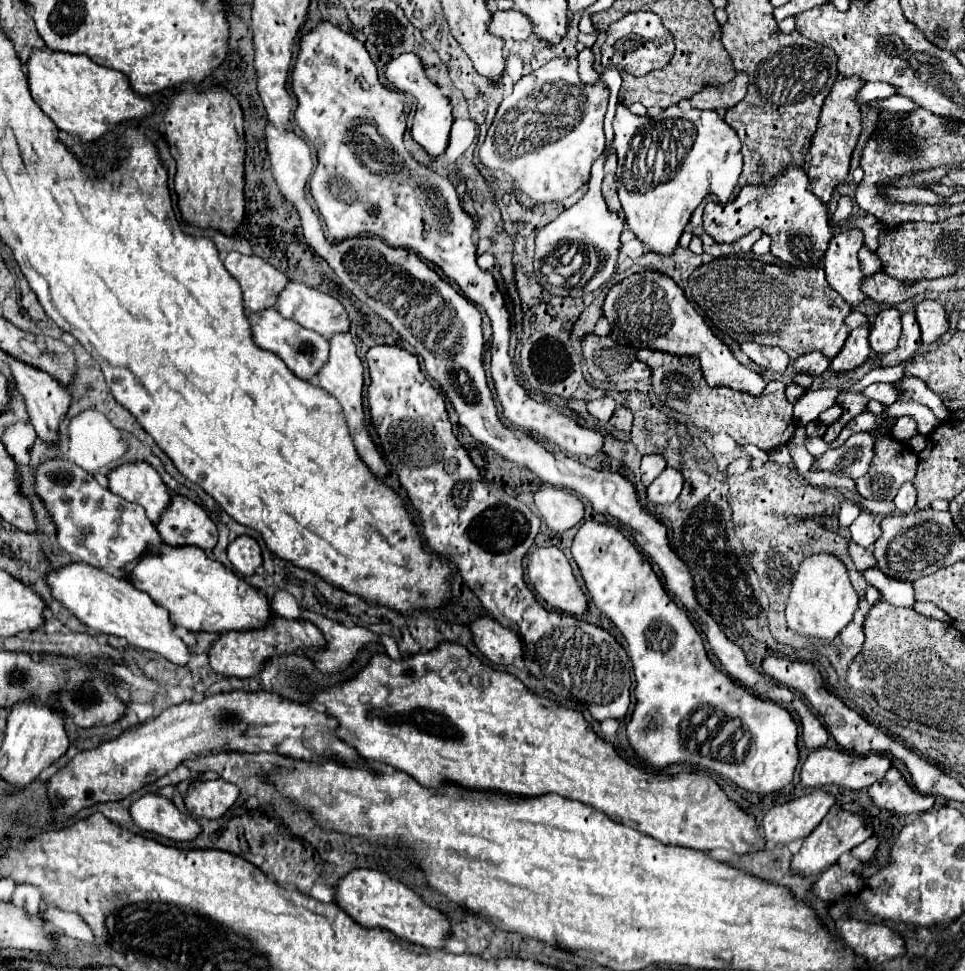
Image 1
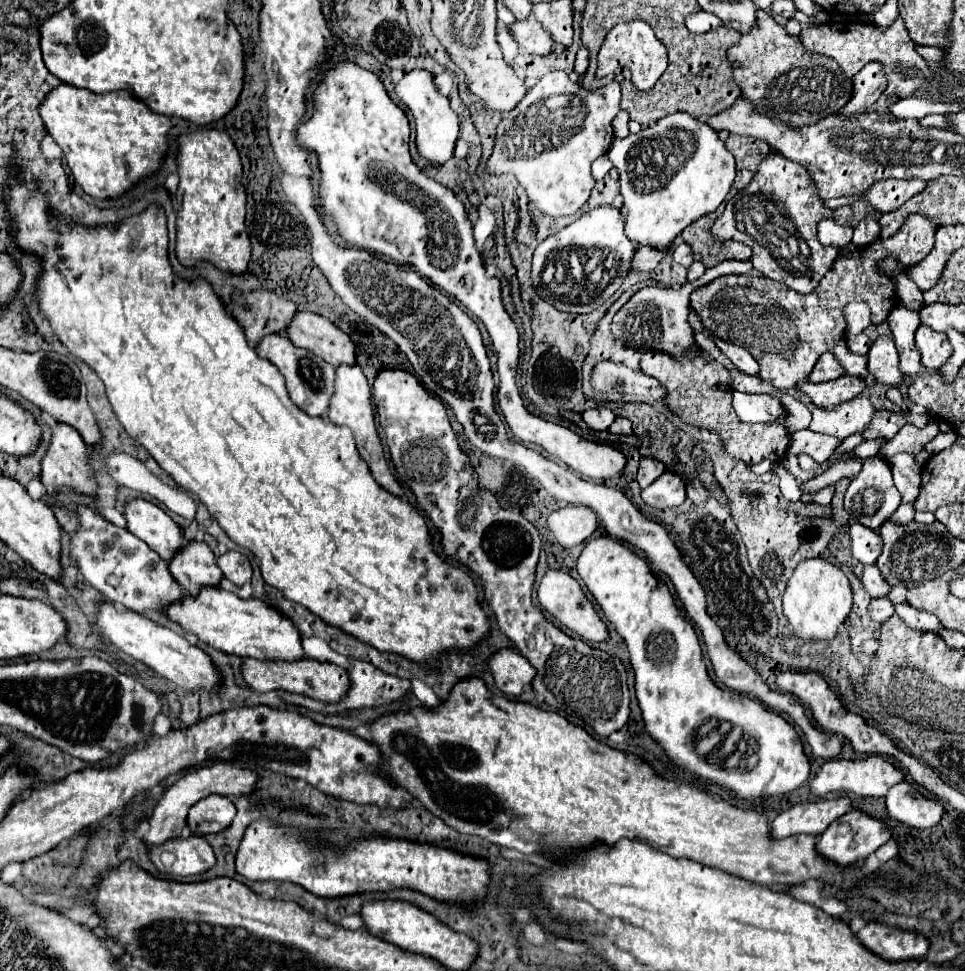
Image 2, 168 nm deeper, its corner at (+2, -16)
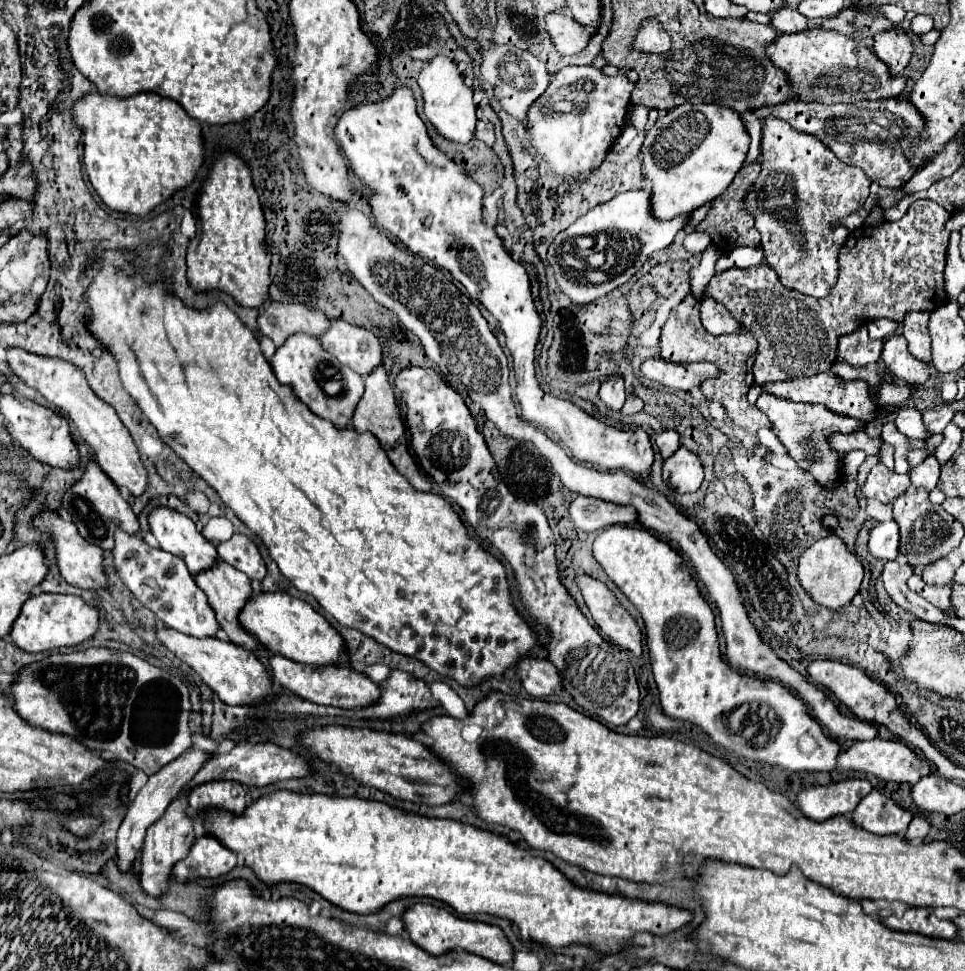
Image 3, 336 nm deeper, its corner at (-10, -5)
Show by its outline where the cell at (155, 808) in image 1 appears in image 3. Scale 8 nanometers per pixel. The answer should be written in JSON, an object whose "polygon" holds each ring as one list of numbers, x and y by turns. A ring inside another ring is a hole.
{"polygon":[[201,835,195,839,189,855,175,863,173,875,177,881,189,881,195,877,219,877,229,873,237,865,237,855,229,851,213,835]]}

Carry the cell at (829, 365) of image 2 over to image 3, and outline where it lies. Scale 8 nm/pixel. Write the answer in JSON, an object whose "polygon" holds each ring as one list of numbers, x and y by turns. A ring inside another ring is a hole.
{"polygon":[[861,325,857,331,839,337,837,361,849,363,853,367,865,367,879,359,881,349,883,349,883,341,869,339,867,325]]}

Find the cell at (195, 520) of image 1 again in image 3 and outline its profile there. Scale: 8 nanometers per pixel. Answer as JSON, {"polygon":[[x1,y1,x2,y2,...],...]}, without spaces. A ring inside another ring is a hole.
{"polygon":[[219,559,213,567,203,569,201,573,197,573,195,583,197,583,197,587,201,587,201,591,207,595,209,605,213,607,215,617,217,617,221,629,225,631,225,635,227,635,233,643,237,643,237,645,245,645,247,649,255,649,255,647,257,647,257,641,255,641,249,633,245,633,245,631,239,627,239,621,237,621,237,615,241,613,245,601,251,597,251,579,245,577,245,573,233,569,229,563,225,563,225,561]]}

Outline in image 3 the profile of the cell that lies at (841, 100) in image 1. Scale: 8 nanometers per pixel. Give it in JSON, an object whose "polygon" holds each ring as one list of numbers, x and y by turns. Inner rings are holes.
{"polygon":[[893,27,889,31,881,31,875,35,873,53,889,67,891,77,901,75,901,71,907,67,911,59,911,51,911,37,901,27]]}

